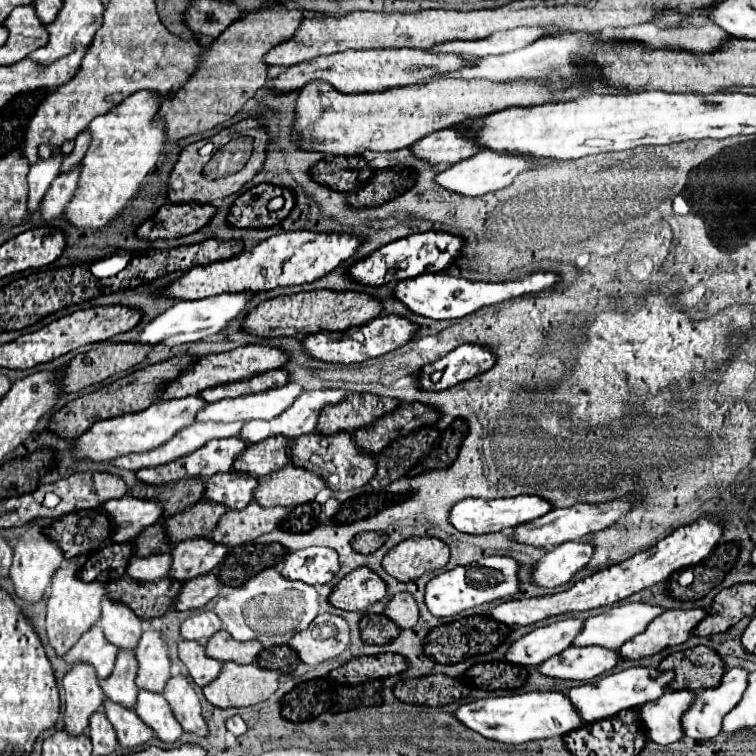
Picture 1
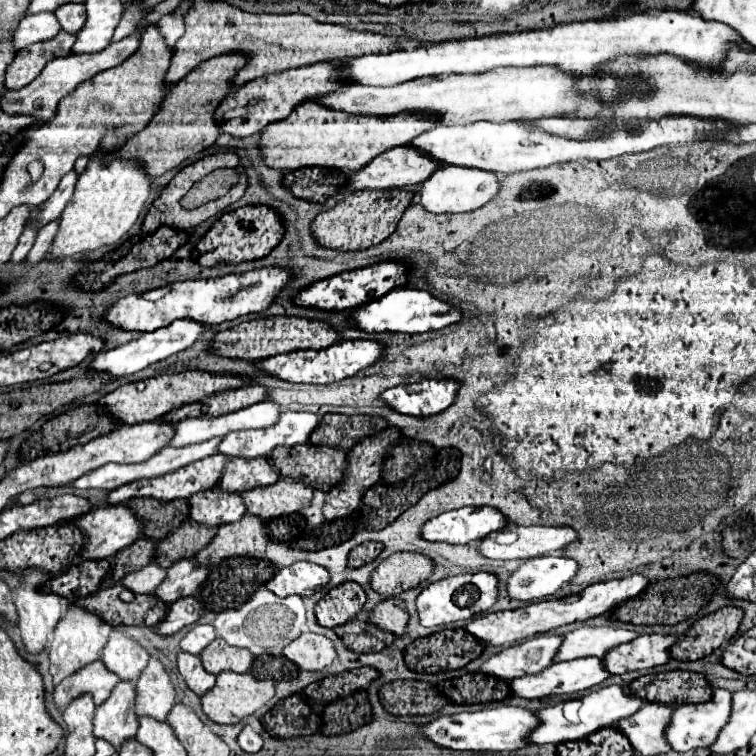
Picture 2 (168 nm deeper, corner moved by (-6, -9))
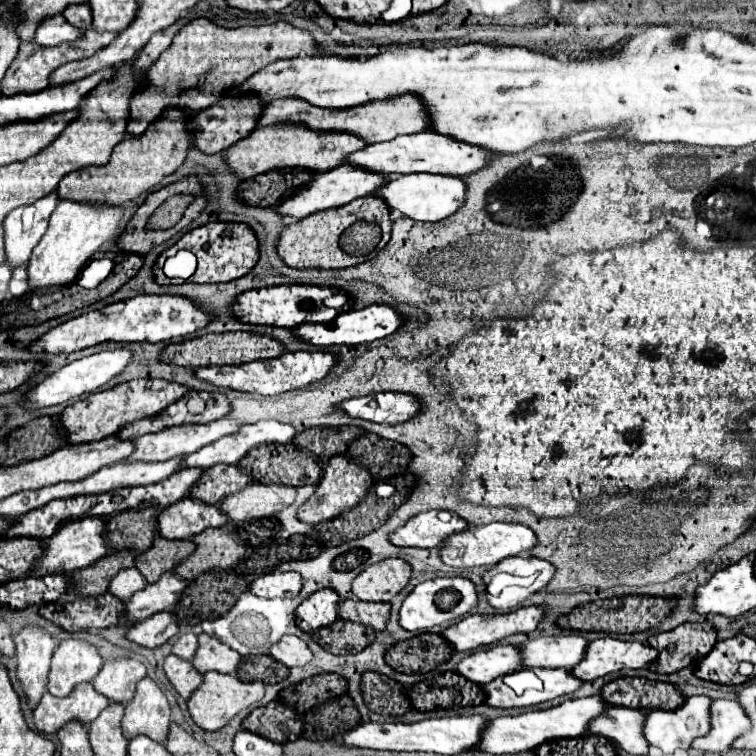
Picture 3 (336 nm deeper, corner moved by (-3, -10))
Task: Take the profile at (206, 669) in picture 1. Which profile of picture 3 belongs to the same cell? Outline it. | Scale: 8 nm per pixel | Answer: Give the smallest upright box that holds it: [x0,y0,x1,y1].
[164,655,202,699]

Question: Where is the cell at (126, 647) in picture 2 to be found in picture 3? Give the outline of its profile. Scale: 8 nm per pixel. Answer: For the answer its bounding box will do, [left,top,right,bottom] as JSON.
[92,659,146,703]

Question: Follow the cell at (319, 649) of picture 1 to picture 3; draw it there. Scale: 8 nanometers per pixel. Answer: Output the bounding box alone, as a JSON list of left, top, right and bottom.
[270,635,312,667]

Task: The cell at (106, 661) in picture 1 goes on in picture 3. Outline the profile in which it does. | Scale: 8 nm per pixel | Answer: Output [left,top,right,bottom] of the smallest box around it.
[34,683,106,733]

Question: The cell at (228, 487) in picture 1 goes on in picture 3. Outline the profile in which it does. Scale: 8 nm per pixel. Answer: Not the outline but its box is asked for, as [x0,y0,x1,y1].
[158,497,228,539]

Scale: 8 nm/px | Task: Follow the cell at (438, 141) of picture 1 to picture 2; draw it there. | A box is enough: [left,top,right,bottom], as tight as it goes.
[349,146,437,190]

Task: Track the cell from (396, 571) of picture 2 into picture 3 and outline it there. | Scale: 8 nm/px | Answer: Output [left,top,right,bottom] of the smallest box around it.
[352,559,412,601]

